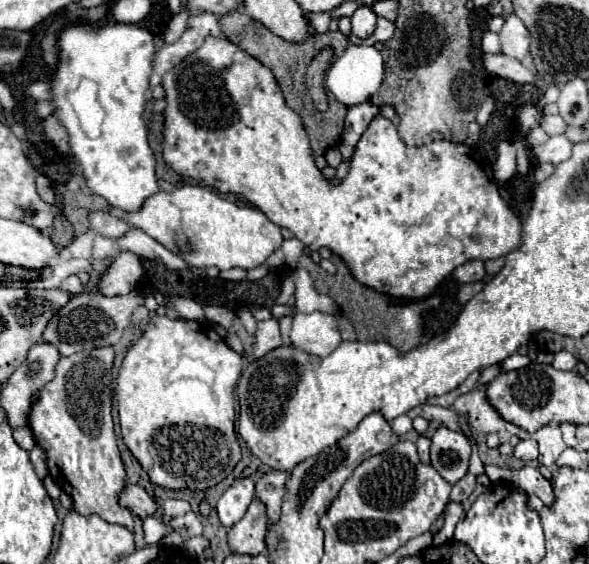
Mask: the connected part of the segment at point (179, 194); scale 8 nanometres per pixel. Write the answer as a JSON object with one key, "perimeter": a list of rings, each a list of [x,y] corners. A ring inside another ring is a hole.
{"perimeter":[[[182,186],[172,192],[156,192],[138,212],[130,212],[126,222],[144,230],[162,246],[168,246],[168,250],[172,250],[192,268],[258,268],[284,242],[280,228],[272,224],[258,208],[238,206],[236,202],[222,198],[212,188],[202,186]]]}

